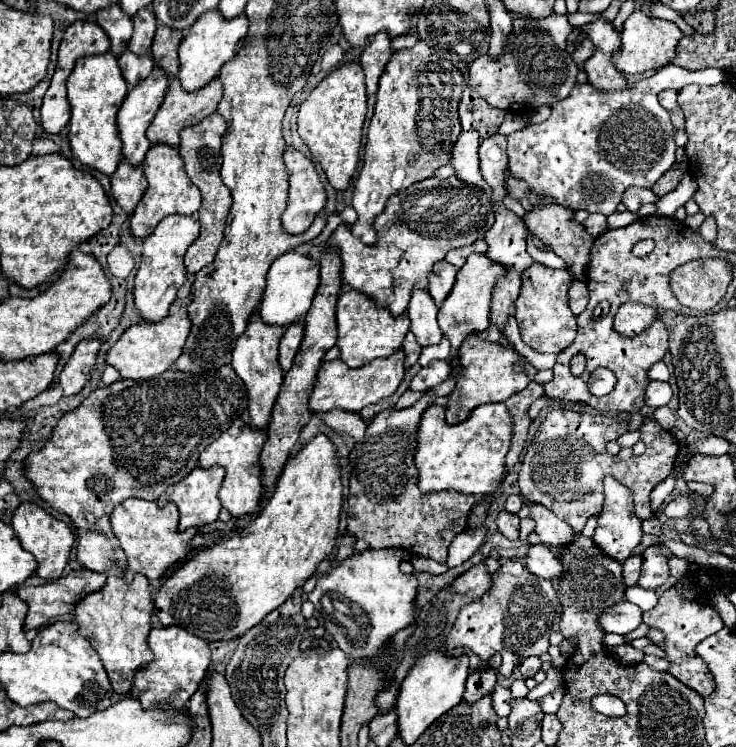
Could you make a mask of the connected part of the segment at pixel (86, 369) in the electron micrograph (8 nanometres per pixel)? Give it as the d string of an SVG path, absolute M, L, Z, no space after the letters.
M87 338L75 348L73 356L69 358L59 376L59 384L65 396L81 392L83 386L91 380L91 370L97 364L97 354L101 350L101 344L103 340L99 338Z

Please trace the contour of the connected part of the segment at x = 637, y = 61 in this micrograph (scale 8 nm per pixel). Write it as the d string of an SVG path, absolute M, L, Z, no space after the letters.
M633 12L627 18L625 28L621 32L623 46L615 54L615 66L617 66L617 70L621 70L625 74L633 74L633 76L641 76L649 70L659 70L675 58L675 48L677 48L681 36L683 34L677 28L677 24L667 22L667 20L659 20L659 18L651 20L643 12Z

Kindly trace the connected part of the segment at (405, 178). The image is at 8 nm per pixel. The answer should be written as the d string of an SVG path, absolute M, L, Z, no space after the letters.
M419 40L409 50L397 50L379 80L377 106L369 122L363 166L353 186L351 202L357 212L351 232L363 244L373 246L377 242L373 222L375 216L385 210L389 196L407 190L415 182L431 178L437 168L447 166L451 160L453 146L461 134L457 106L461 100L463 76L453 64L441 64L441 58Z

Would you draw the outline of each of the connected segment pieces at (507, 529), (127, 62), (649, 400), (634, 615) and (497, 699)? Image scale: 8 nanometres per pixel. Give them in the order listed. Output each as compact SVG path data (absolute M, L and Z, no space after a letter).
M503 510L497 518L497 530L507 536L509 540L517 540L519 538L519 516L517 514L509 514L507 510Z
M125 50L123 54L117 56L119 60L119 68L123 72L123 78L127 80L129 88L133 88L133 84L141 82L143 78L147 78L147 74L153 70L155 62L151 58L151 54L145 54L145 56L137 56L129 50Z
M651 382L645 392L645 404L649 408L661 408L667 406L671 400L671 386L667 382Z
M619 602L611 608L607 608L603 614L597 616L597 624L603 632L613 632L613 634L627 634L635 630L643 620L641 620L641 608L631 604L631 602Z
M495 686L495 692L493 692L493 710L499 718L508 717L511 712L511 692L503 686Z

